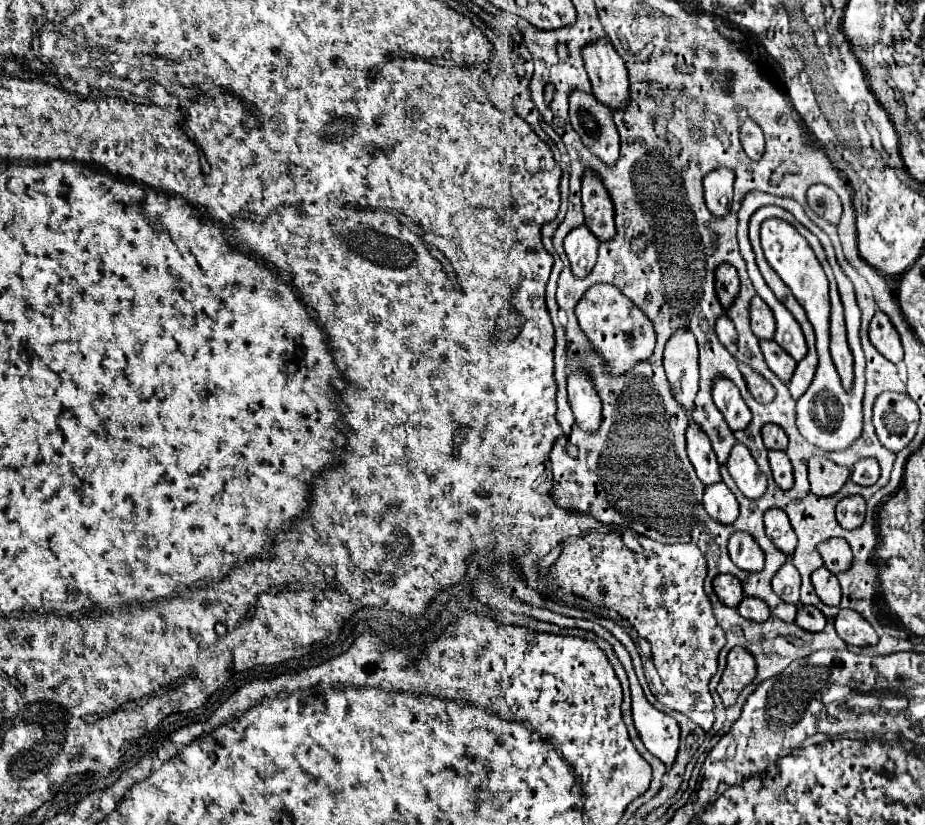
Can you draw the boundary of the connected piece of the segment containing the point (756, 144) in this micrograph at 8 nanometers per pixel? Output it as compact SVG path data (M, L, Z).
M744 119L740 125L740 141L746 151L746 155L754 161L758 161L764 153L764 133L760 125L754 119Z

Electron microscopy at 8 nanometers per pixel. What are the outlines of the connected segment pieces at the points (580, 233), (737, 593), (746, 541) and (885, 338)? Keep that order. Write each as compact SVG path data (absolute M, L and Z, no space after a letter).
M586 225L574 227L570 235L564 239L564 251L572 263L572 271L576 277L586 277L592 271L598 255L598 239L588 231Z
M722 573L716 575L716 579L712 581L716 595L720 597L720 601L728 607L738 607L740 599L744 599L744 591L742 591L742 583L730 575L730 573Z
M736 531L728 539L728 551L730 559L744 571L762 571L764 569L764 553L760 545L746 533L746 531Z
M876 311L874 319L870 321L870 341L888 361L892 363L902 361L904 353L902 353L898 331L892 327L888 315L884 315L882 311Z

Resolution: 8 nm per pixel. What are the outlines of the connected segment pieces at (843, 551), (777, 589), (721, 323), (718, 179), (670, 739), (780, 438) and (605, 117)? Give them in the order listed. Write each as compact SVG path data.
M834 537L834 539L826 539L818 545L818 553L824 559L824 565L836 575L840 571L846 571L852 563L852 551L846 539Z
M786 559L786 563L776 571L776 575L772 579L772 587L774 587L774 593L782 601L794 603L794 605L800 603L798 601L798 595L800 595L800 573L792 565L792 559Z
M722 315L716 321L716 333L718 333L718 339L724 343L724 347L728 351L732 351L732 355L734 355L736 353L736 337L738 337L738 333L736 333L736 327L730 321L728 315Z
M728 167L710 171L704 177L706 205L716 217L724 217L728 213L730 201L732 201L732 185L734 185L734 175L732 175L732 169Z
M550 611L548 621L550 621L550 623L556 623L556 625L560 625L560 627L578 627L578 629L592 631L592 633L596 633L598 637L602 637L604 641L608 641L608 643L612 645L612 649L614 649L616 657L620 659L620 663L622 663L622 667L624 667L624 671L626 671L626 675L628 675L628 681L630 681L630 689L632 689L632 715L634 715L636 731L638 731L638 735L640 735L640 739L642 739L644 747L646 747L646 749L648 749L654 757L658 757L658 759L660 759L666 767L672 767L672 763L674 763L674 759L676 759L676 753L678 753L680 727L678 727L678 723L676 723L676 719L674 719L674 717L670 717L670 715L666 715L666 713L660 713L656 707L652 707L652 705L648 703L648 699L644 697L644 691L642 691L642 687L640 687L640 683L638 683L638 679L636 679L636 673L634 673L634 667L632 667L630 655L628 655L628 651L624 649L624 645L622 645L618 639L614 639L610 631L606 631L604 627L600 627L598 623L592 623L592 621L568 619L568 617L556 615L556 613L552 613L552 611Z
M766 423L762 427L762 439L764 439L766 449L780 449L780 451L784 451L786 445L788 445L786 433L778 425L774 425L774 423Z
M572 91L570 121L584 145L606 165L614 165L620 151L620 137L608 105L600 103L590 91Z

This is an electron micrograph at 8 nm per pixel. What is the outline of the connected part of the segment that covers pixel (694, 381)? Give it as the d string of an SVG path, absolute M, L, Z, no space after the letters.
M678 329L668 339L664 349L664 369L676 401L692 415L694 397L698 393L698 345L690 329Z

